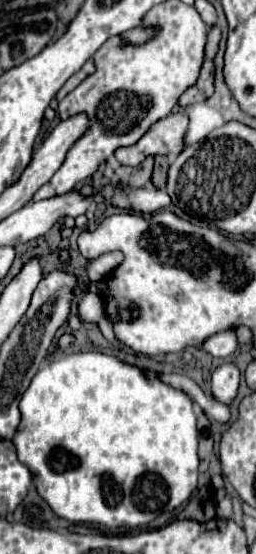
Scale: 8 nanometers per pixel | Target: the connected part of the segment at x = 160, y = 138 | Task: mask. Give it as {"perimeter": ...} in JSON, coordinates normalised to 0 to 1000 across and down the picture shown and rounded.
{"perimeter":[[[660,206],[645,217],[613,217],[613,224],[598,224],[598,231],[582,231],[582,238],[566,238],[566,245],[551,245],[535,260],[504,267],[457,267],[449,285],[465,289],[465,296],[535,300],[574,282],[660,274],[699,278],[715,264],[715,245],[730,238],[730,224],[738,213],[723,206]]]}

